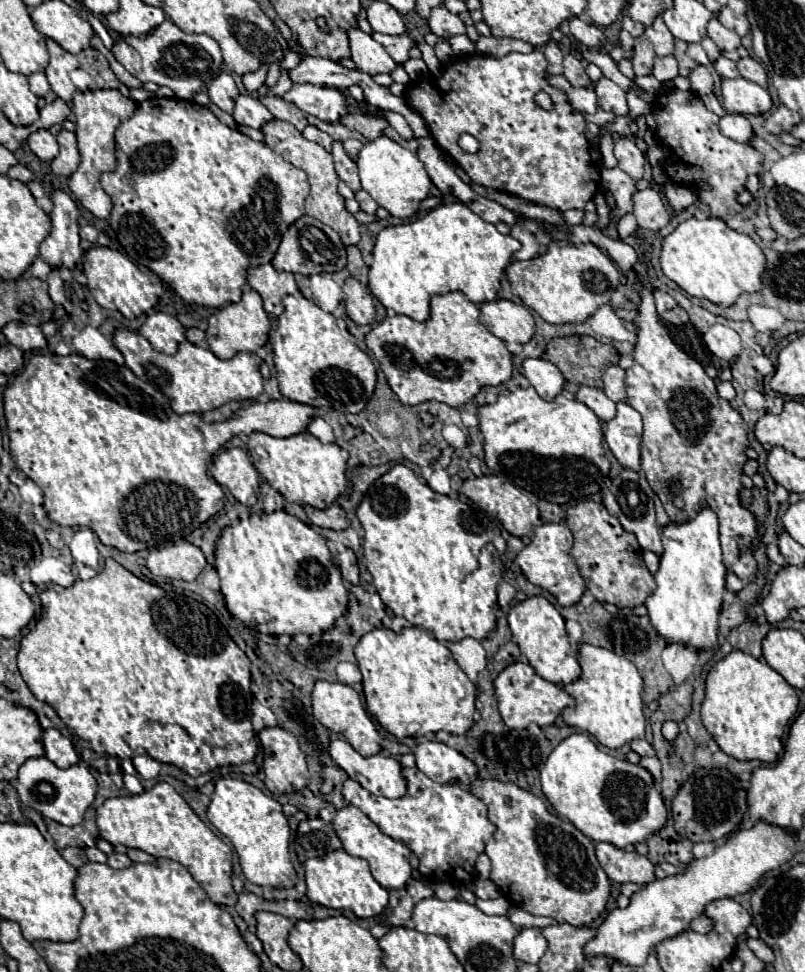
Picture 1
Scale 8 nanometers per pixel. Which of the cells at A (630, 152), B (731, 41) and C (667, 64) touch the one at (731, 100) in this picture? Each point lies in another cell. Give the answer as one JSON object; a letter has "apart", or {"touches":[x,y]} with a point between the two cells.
{"A":"apart","B":"apart","C":"apart"}

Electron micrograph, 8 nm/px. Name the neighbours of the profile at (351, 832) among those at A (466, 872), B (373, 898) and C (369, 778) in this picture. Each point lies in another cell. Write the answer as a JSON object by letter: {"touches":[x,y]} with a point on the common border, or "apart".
{"A":{"touches":[377,826]},"B":{"touches":[369,867]},"C":"apart"}

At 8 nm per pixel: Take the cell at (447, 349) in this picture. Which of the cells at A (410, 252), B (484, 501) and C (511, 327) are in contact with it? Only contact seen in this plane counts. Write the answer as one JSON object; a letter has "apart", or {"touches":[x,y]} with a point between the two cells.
{"A":{"touches":[430,305]},"B":"apart","C":{"touches":[487,328]}}

